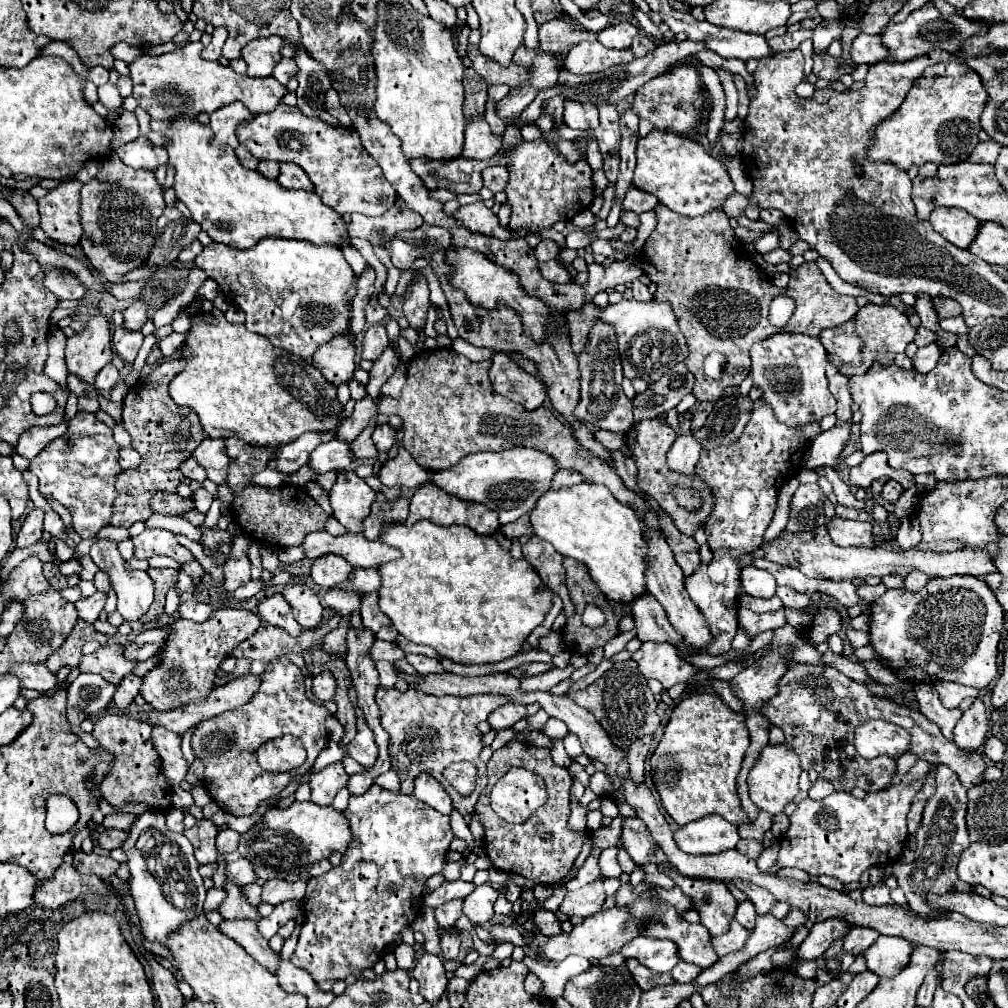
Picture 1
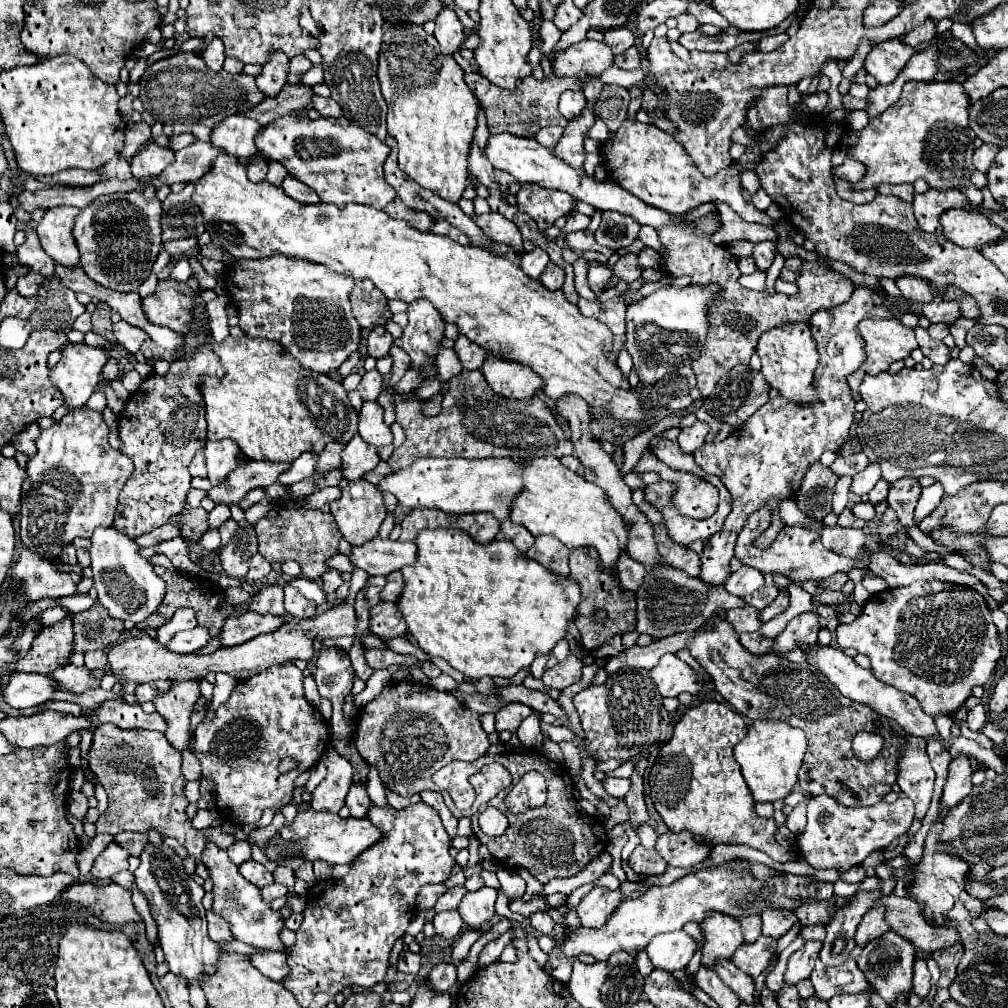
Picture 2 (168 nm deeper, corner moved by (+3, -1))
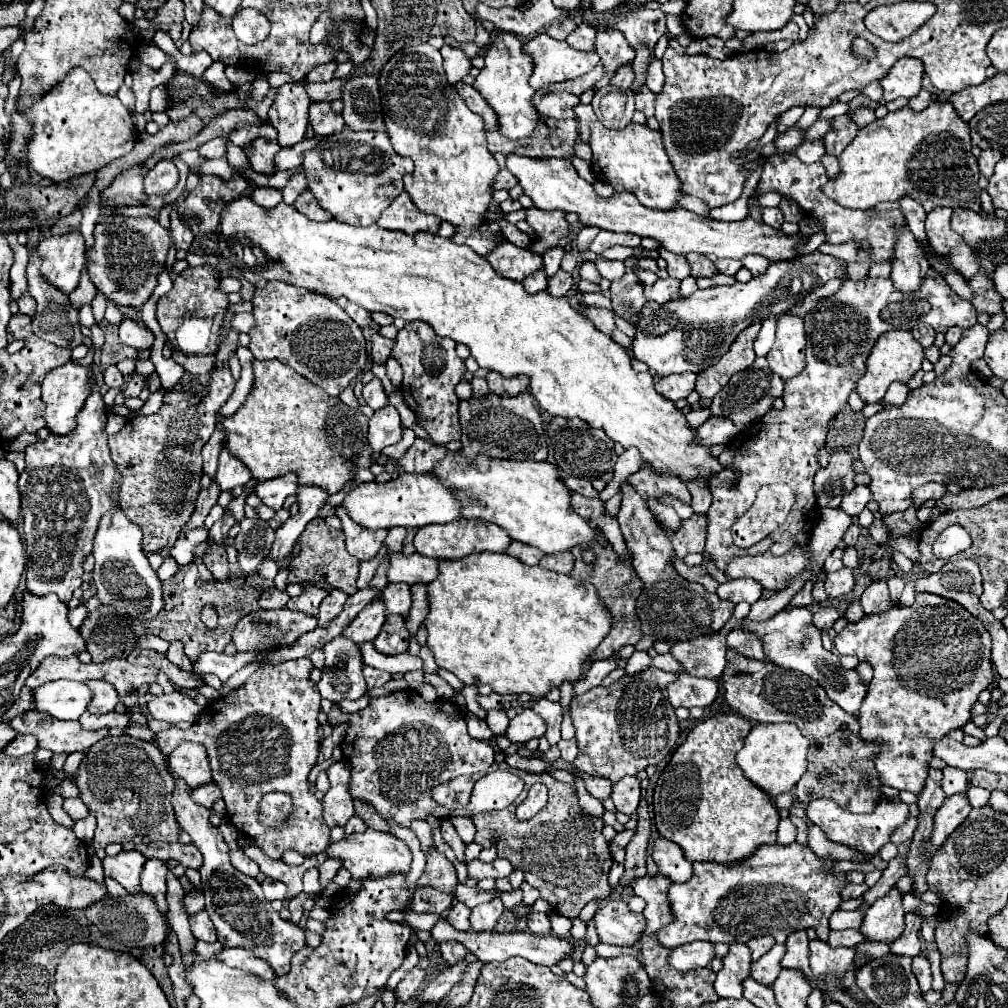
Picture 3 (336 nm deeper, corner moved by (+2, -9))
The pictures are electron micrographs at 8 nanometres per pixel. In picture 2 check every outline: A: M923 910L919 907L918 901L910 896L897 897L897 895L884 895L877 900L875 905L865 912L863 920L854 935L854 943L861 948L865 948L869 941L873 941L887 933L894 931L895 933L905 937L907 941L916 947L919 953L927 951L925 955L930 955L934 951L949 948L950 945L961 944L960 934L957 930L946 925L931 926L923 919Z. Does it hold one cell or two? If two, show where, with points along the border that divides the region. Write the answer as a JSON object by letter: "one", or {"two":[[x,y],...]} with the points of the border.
{"A":{"two":[[873,906],[882,905],[885,908],[884,919],[892,930]]}}

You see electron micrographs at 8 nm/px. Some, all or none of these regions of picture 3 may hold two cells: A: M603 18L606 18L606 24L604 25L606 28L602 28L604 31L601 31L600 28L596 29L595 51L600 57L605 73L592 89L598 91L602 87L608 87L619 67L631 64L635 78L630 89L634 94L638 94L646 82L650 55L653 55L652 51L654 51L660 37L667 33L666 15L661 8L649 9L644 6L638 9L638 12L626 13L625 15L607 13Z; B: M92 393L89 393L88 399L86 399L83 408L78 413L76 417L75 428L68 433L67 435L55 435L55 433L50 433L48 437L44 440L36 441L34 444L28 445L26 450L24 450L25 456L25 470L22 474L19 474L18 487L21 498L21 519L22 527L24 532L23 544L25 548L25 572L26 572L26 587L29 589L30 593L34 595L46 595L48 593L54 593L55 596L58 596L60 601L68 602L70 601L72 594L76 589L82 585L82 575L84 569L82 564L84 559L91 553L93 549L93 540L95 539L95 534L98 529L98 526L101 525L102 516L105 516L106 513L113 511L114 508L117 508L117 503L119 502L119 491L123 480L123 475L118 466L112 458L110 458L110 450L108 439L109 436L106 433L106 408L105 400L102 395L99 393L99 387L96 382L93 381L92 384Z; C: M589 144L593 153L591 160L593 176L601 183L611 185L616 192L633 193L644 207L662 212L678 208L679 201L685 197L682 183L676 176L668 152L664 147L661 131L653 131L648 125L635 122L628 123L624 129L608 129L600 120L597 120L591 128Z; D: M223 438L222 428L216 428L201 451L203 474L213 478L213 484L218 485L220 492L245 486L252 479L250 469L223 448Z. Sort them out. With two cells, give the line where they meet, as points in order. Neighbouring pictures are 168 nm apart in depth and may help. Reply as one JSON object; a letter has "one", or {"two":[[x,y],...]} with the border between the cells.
{"A":{"two":[[606,28],[617,29],[633,49],[635,55],[631,63]]},"B":"one","C":"one","D":{"two":[[223,448],[218,454],[213,478]]}}

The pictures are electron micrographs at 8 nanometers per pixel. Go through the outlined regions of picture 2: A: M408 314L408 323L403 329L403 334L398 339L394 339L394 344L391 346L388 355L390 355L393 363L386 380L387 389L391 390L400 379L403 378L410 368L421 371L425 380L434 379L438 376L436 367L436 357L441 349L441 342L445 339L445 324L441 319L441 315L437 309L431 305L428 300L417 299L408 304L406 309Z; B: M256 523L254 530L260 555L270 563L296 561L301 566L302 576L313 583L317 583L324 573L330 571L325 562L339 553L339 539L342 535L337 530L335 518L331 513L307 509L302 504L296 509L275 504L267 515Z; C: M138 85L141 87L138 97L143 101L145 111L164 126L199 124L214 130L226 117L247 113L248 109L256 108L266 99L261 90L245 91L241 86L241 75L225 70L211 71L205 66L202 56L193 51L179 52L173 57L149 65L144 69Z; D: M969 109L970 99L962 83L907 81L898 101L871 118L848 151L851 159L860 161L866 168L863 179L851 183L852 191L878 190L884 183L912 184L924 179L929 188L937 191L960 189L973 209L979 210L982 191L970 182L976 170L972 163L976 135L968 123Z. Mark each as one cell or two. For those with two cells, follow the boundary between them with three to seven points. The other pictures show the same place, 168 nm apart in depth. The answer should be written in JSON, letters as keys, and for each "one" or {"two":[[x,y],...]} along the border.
{"A":{"two":[[393,344],[408,356],[411,367]]},"B":"one","C":"one","D":"one"}

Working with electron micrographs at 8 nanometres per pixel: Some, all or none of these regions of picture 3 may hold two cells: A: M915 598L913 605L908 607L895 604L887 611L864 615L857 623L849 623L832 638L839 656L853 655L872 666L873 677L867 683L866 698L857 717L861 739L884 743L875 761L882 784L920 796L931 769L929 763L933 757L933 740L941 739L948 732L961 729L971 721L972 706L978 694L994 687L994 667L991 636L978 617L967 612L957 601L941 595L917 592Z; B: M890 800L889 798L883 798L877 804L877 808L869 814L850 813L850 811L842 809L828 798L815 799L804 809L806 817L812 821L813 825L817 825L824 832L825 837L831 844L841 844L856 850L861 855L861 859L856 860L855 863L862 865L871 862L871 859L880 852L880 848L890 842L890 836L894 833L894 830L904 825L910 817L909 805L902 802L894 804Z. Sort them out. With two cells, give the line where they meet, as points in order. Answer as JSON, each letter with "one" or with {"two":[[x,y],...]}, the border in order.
{"A":"one","B":"one"}

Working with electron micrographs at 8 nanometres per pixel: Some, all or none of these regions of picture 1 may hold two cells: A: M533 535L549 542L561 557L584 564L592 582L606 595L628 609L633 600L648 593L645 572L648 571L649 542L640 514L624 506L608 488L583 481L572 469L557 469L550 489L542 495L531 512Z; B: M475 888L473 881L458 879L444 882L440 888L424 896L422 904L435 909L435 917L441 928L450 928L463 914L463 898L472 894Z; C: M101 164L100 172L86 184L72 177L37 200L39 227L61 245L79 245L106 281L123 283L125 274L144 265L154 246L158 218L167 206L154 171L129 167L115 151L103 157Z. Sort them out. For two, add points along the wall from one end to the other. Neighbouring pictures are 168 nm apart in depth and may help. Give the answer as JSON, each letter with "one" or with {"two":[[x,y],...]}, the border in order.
{"A":{"two":[[582,482],[556,490],[550,489]]},"B":{"two":[[462,899],[454,898],[434,908]]},"C":{"two":[[83,184],[80,189],[79,217],[82,232],[78,240],[79,244]]}}

